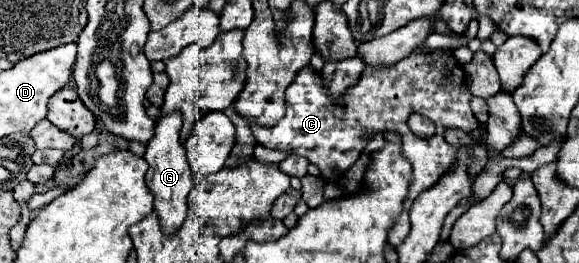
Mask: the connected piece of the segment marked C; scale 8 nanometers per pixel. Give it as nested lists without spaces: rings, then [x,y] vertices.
[[[415,49],[399,63],[387,67],[365,67],[359,81],[351,85],[339,99],[333,99],[325,91],[321,73],[311,65],[305,65],[295,73],[291,85],[285,89],[285,117],[271,127],[253,121],[251,131],[257,143],[267,149],[291,151],[309,159],[319,167],[321,177],[325,177],[327,181],[337,179],[357,161],[359,153],[365,147],[365,143],[359,139],[363,131],[375,133],[389,129],[401,133],[403,157],[407,157],[415,167],[415,183],[411,183],[411,191],[407,203],[403,205],[399,223],[395,223],[395,227],[389,231],[389,245],[399,247],[411,229],[409,209],[415,197],[439,181],[439,175],[443,175],[443,171],[451,167],[451,155],[455,155],[455,147],[443,139],[443,133],[435,133],[433,137],[417,137],[407,125],[409,113],[419,113],[431,119],[435,123],[435,129],[467,129],[467,125],[479,127],[479,121],[473,117],[473,111],[469,107],[469,99],[471,93],[467,89],[463,65],[453,55],[443,55],[441,51],[423,53]]]

